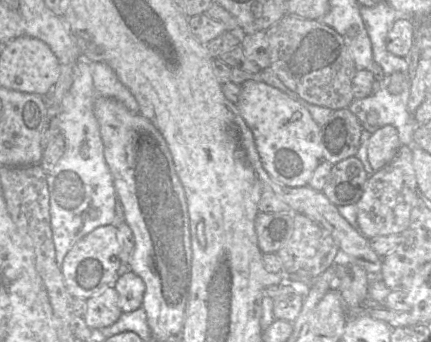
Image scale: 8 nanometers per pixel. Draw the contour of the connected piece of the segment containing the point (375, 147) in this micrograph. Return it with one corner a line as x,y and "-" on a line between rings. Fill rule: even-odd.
391,125
378,129
369,140
368,159
374,171
387,165
401,146
398,131

